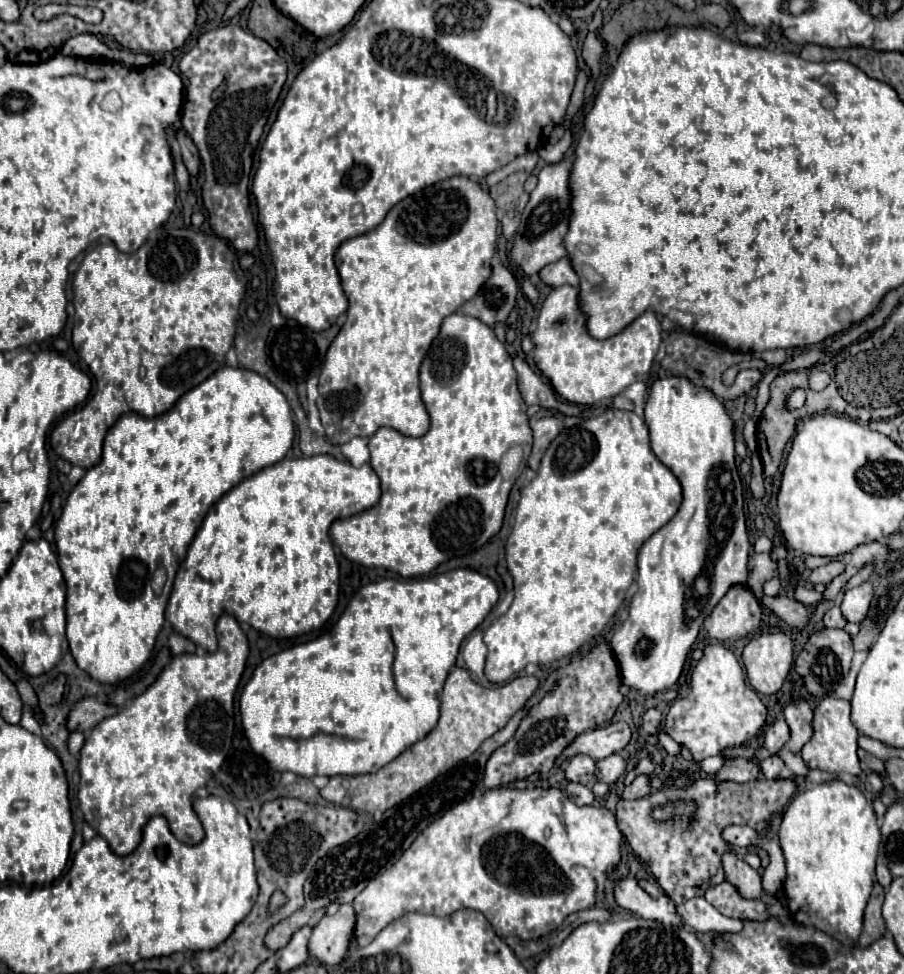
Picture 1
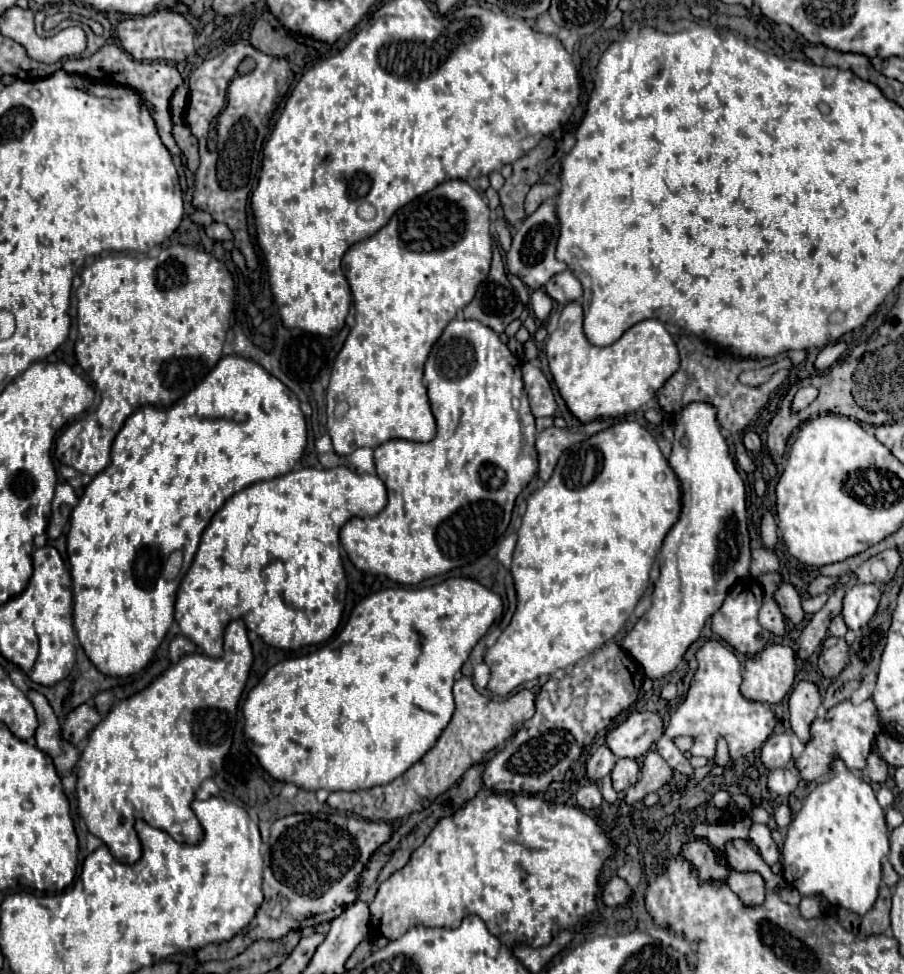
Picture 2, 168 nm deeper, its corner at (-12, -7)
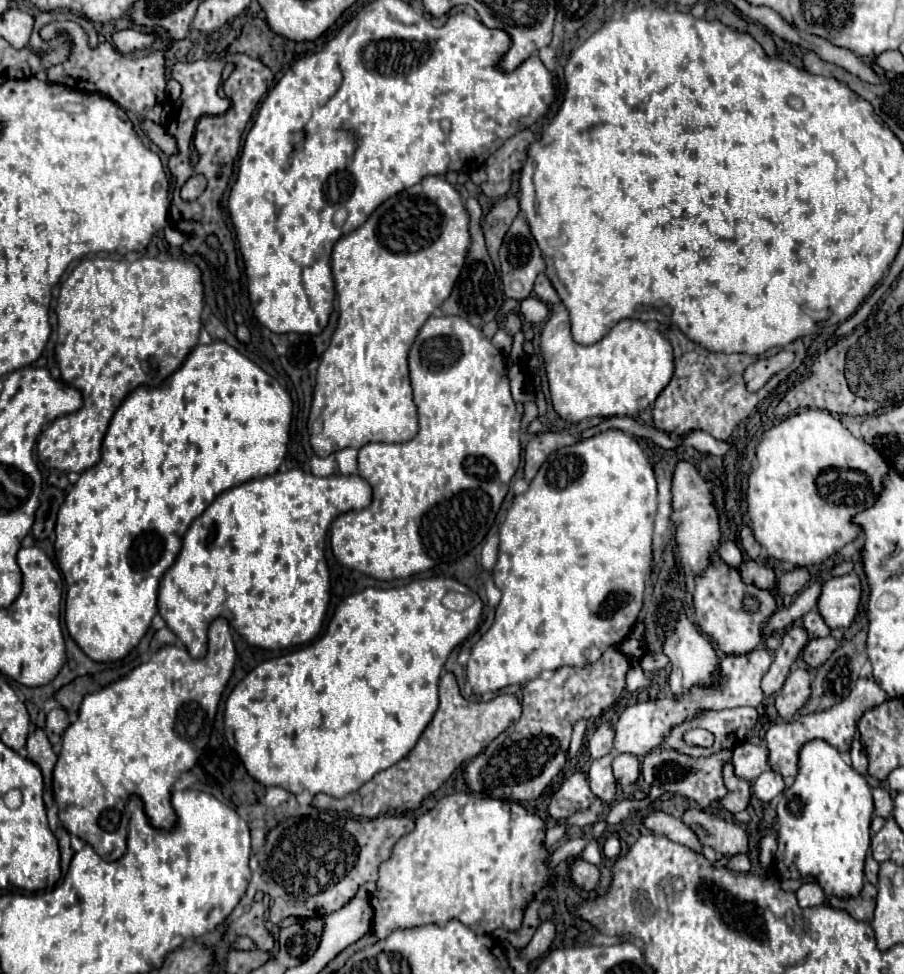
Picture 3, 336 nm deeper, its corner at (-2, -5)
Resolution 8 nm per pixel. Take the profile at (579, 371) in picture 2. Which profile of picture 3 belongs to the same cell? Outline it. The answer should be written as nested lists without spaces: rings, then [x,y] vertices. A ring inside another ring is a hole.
[[[568,310],[554,312],[542,328],[540,334],[540,352],[544,358],[544,368],[550,384],[552,406],[560,414],[560,418],[578,424],[584,418],[606,418],[606,416],[634,416],[636,412],[650,406],[662,388],[670,382],[674,362],[672,362],[672,346],[660,332],[650,330],[640,320],[622,320],[618,322],[600,342],[592,346],[582,346],[572,340],[570,334],[570,318]]]

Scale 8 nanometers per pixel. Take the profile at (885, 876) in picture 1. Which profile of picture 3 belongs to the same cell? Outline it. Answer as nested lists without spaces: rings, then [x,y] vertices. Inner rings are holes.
[[[868,852],[866,856],[866,868],[864,868],[864,874],[866,874],[866,880],[872,882],[874,886],[878,884],[878,870],[880,870],[880,864],[872,858],[872,852]]]

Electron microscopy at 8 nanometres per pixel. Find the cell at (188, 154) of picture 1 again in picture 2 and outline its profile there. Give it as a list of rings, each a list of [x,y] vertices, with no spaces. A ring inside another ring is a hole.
[[[174,124],[172,136],[174,136],[178,148],[182,150],[184,158],[186,158],[188,170],[196,172],[198,170],[198,140],[194,138],[194,134],[184,124]]]

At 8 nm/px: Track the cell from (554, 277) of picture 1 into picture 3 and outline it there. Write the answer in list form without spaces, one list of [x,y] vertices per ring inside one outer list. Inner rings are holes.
[[[546,272],[538,274],[536,284],[534,284],[534,294],[536,294],[542,302],[546,302],[546,304],[556,304],[556,302],[560,302],[560,296],[558,296],[556,288],[552,286],[552,280],[548,278]]]

